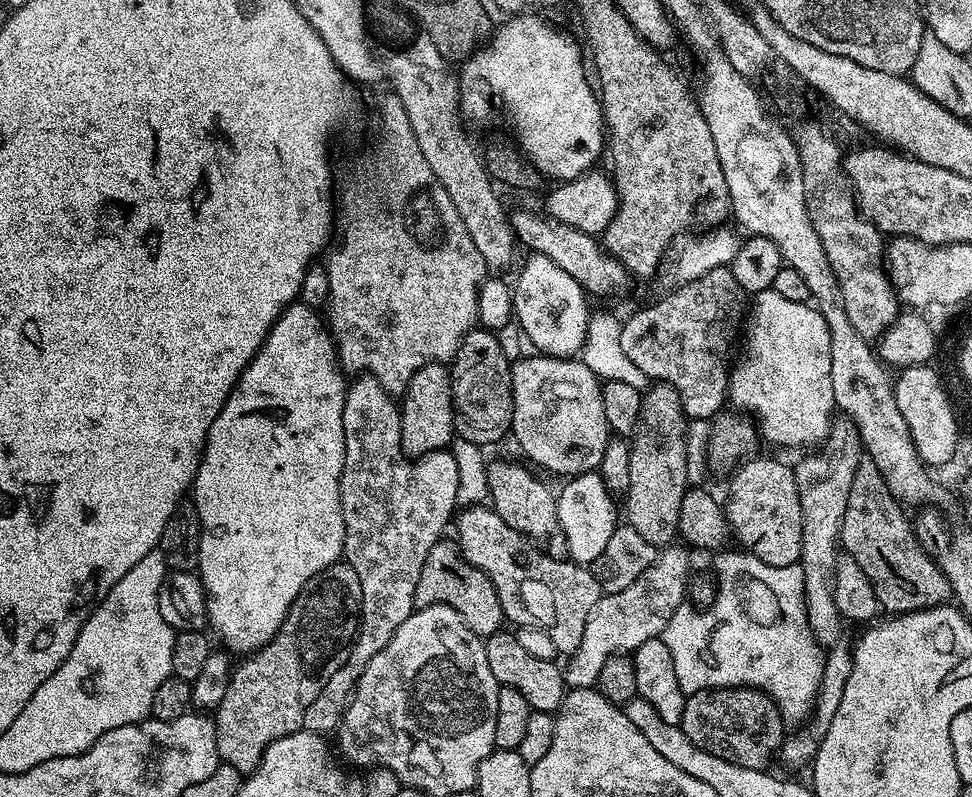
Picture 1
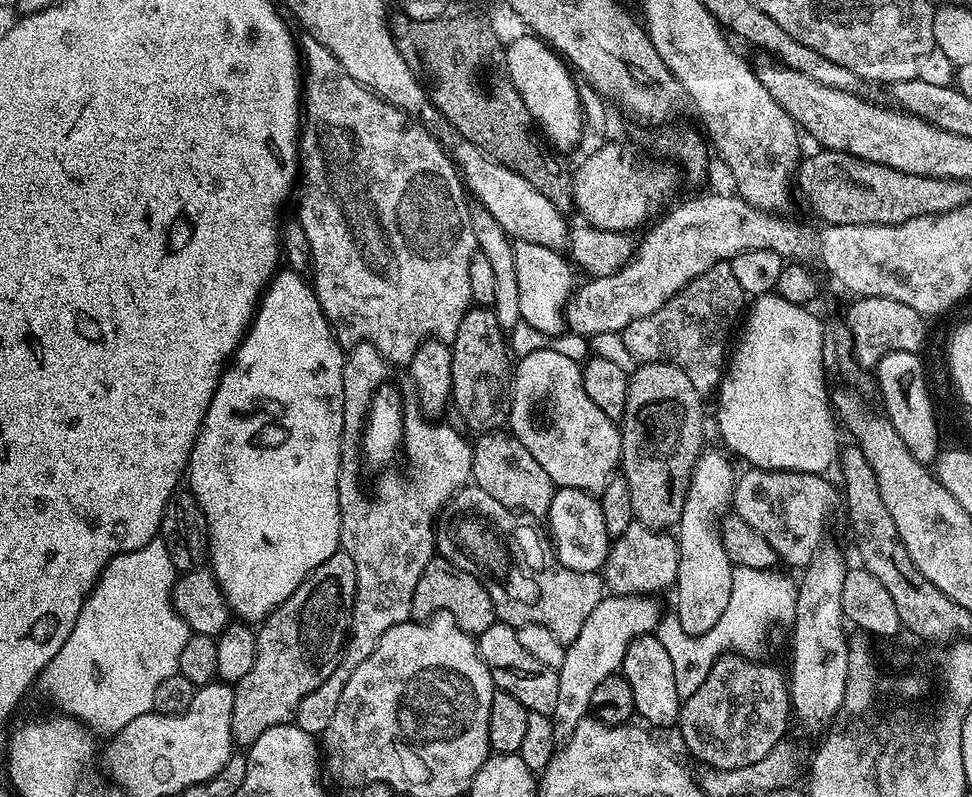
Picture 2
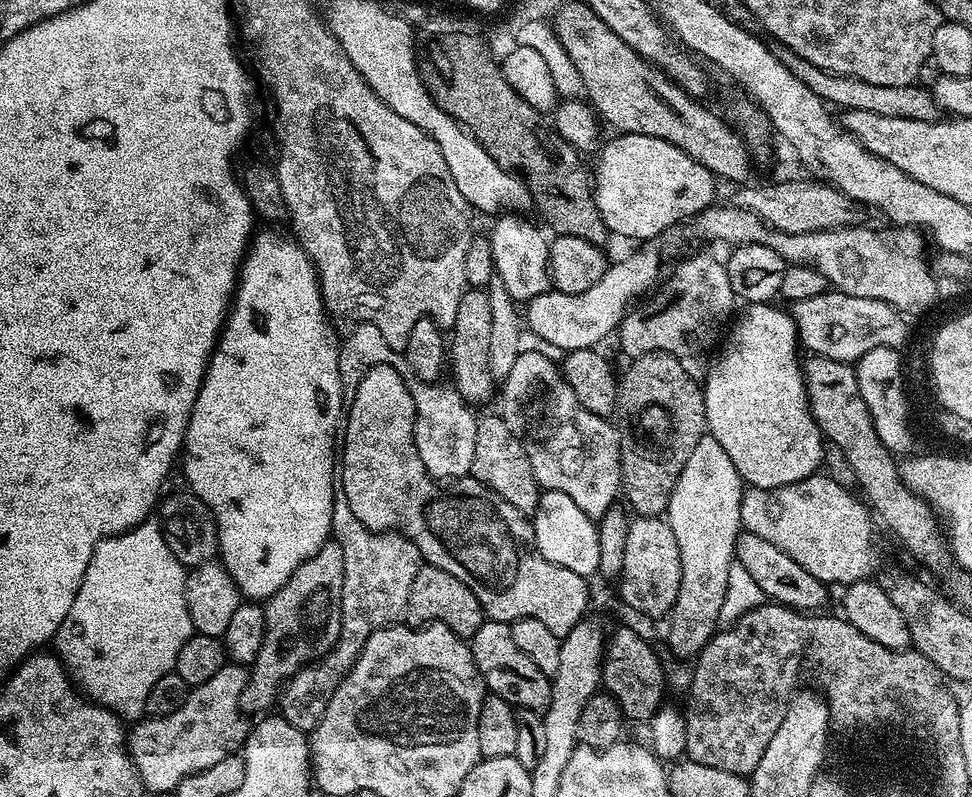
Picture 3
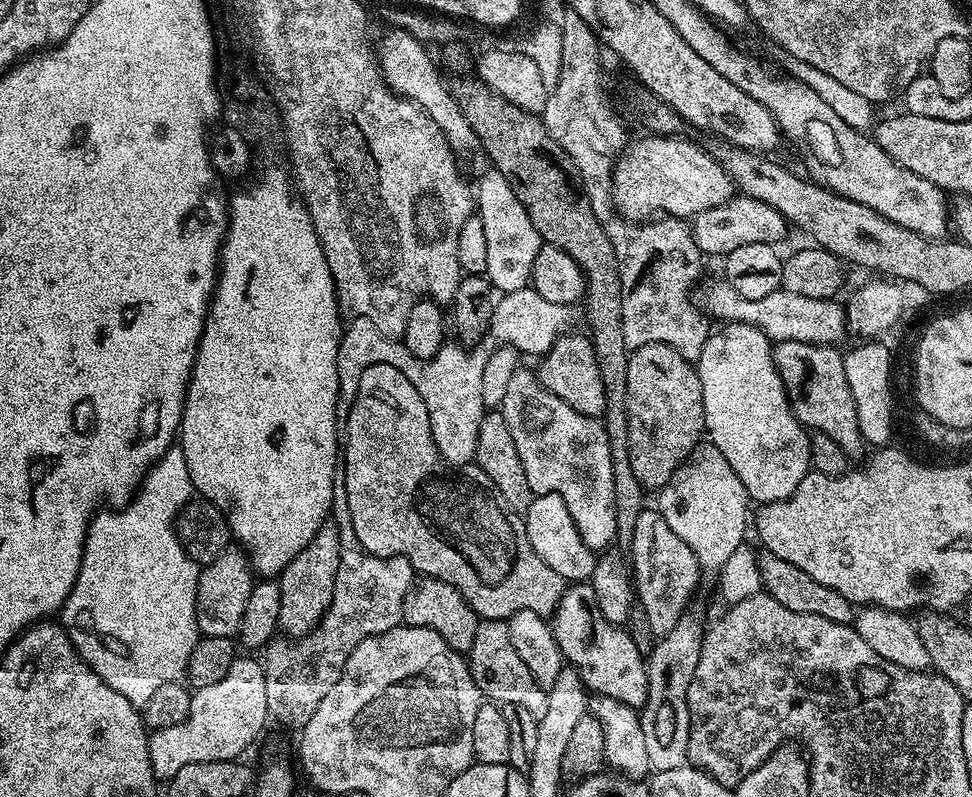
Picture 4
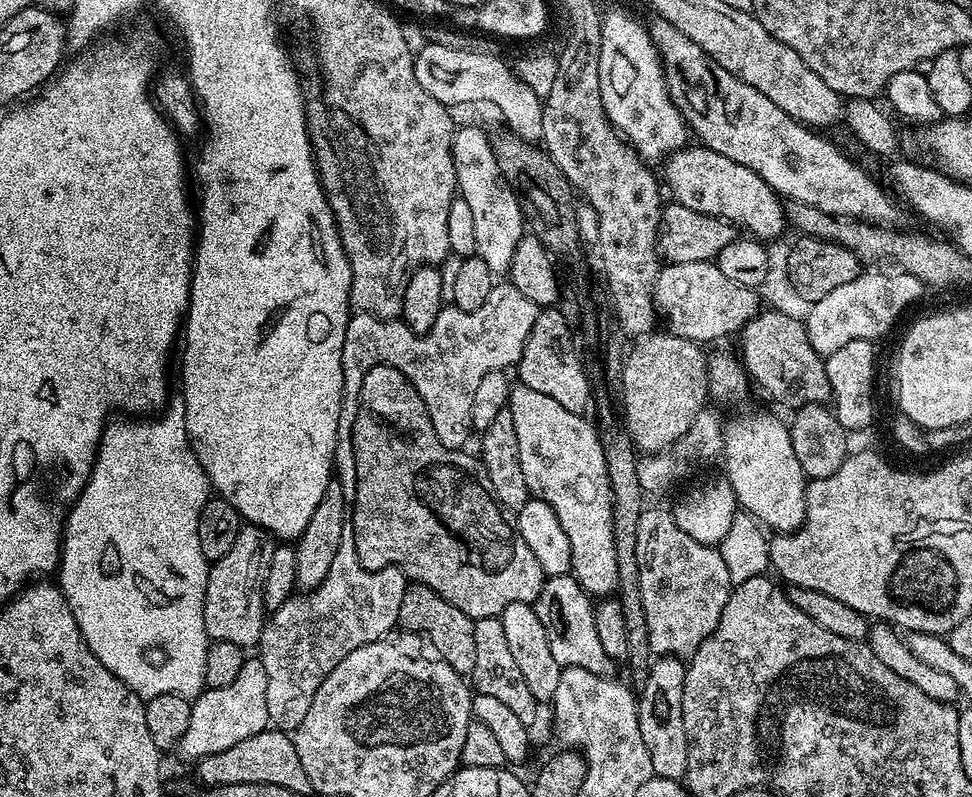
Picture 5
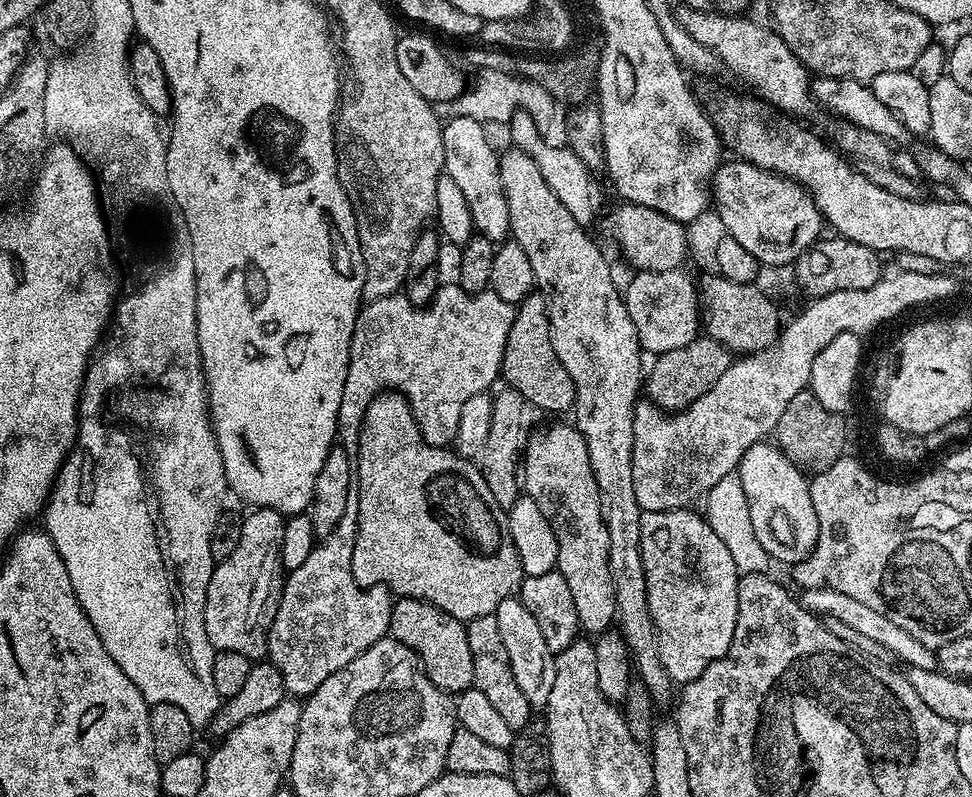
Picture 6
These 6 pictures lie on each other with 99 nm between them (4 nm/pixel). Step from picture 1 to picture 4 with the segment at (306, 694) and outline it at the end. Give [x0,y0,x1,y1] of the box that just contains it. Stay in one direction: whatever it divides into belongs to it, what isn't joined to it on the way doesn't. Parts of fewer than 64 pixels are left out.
[279,522,342,638]

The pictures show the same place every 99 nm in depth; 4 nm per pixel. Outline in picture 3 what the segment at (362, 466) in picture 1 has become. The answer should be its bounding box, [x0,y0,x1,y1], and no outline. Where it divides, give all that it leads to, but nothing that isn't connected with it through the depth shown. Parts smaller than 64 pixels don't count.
[278,322,477,734]

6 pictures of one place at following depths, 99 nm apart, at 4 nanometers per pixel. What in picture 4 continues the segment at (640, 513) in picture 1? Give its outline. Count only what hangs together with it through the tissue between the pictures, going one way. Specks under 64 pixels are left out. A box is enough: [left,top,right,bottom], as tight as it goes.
[626,344,704,490]

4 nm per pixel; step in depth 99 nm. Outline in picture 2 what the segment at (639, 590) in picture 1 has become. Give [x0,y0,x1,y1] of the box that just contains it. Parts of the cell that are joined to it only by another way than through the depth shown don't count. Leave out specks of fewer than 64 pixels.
[551,595,662,737]

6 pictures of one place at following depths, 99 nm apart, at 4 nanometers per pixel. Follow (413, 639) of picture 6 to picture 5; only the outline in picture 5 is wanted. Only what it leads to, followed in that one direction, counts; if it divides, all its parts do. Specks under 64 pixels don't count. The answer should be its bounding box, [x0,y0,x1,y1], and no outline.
[397,583,474,677]

